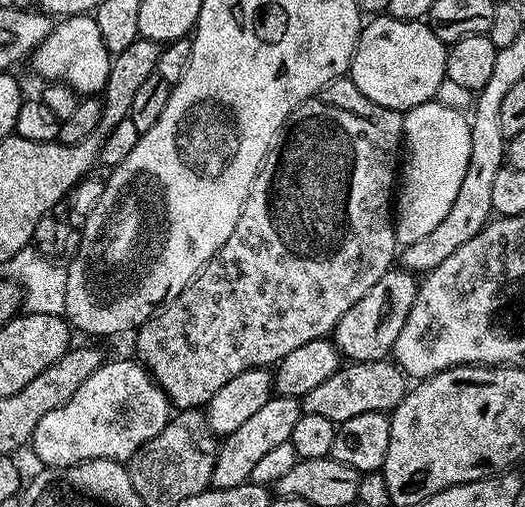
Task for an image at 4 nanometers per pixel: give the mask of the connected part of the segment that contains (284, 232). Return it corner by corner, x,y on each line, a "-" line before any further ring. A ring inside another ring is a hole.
345,76
338,78
336,82
326,86
325,89
320,90
316,96
308,98
308,100
302,102
300,106
296,106
295,109
290,112
288,120
281,126
281,132
277,135
276,142
272,143
269,155
265,157
265,163
261,165
261,170
257,174
257,179
253,181
253,187
249,190
249,198
246,200
243,212
235,224
235,232
231,232
231,236
227,236
223,248
217,250
217,255
201,269
201,273
190,282
187,289
185,289
179,297
176,298
174,302
170,302
160,307
157,313
154,314
148,322
144,322
136,331
138,354
136,354
136,357
139,359
141,365
149,371
149,375
161,385
161,391
168,396
170,403
172,403
177,410
195,410
203,408
211,400
211,396
215,396
215,392
219,392
219,388
223,388
223,384
227,384
227,380
233,379
234,376
239,376
239,372
272,367
274,364
280,362
282,358
286,358
291,352
295,352
295,348
300,348
303,344
307,344
316,338
332,335
333,329
339,324
339,320
343,316
343,312
347,312
347,308
351,308
351,304
355,304
362,296
368,294
369,289
372,288
394,265
395,259
399,254
399,247
395,229
395,206
393,203
395,198
395,178
393,182
393,169
395,169
396,166
398,169
399,166
399,158
397,162
397,153
402,153
404,132
405,124
402,111
392,110
391,108
380,106
371,100
367,100
367,96
363,96
363,92
359,92
357,85

